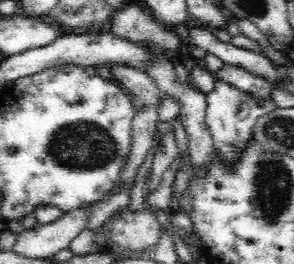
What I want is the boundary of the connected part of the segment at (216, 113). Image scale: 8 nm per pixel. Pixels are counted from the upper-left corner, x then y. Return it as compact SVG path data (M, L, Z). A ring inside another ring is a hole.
M216 78L211 91L206 94L207 106L205 124L210 132L214 149L221 161L234 163L242 155L244 142L251 137L251 127L258 116L270 113L273 110L273 101L259 100L257 95L243 92L226 82Z

